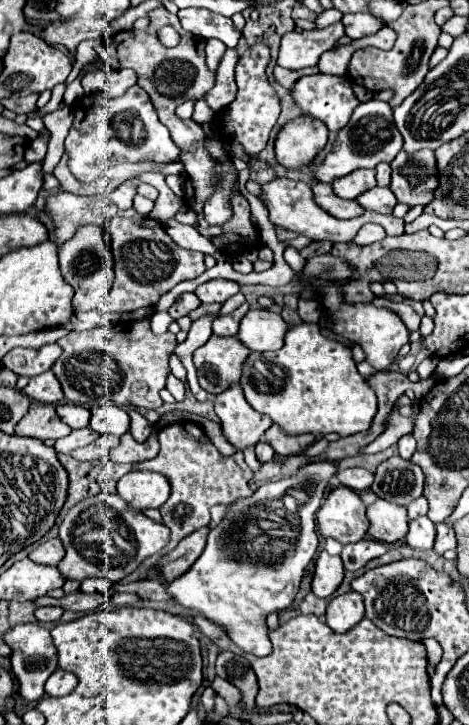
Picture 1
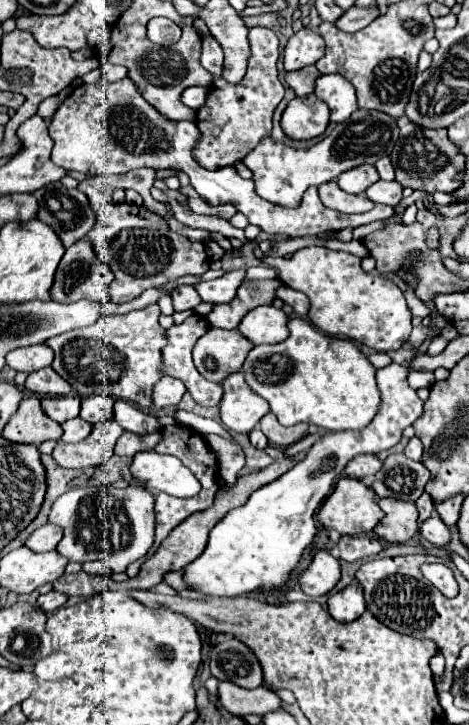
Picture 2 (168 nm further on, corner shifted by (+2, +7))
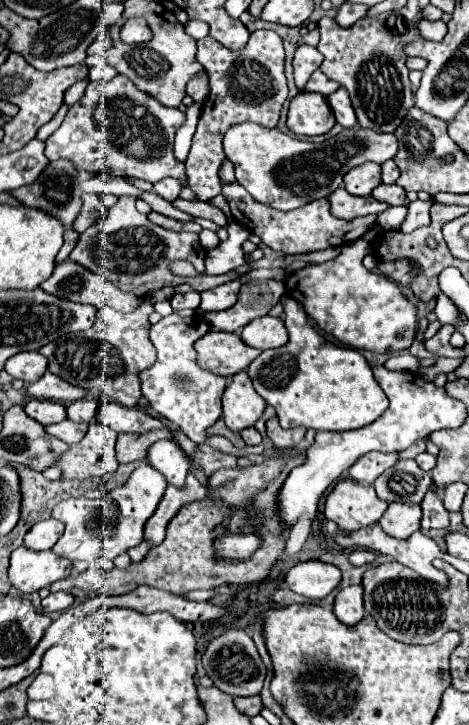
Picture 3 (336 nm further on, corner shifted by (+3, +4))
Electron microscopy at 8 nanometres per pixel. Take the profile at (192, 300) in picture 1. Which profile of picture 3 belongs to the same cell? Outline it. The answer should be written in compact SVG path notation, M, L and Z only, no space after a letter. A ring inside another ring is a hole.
M198 292L176 294L170 298L170 304L174 310L196 310L200 306L200 294Z

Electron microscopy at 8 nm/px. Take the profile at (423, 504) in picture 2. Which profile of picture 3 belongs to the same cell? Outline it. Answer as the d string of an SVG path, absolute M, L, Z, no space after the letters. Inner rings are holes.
M428 490L428 494L424 496L420 506L422 506L422 522L420 522L422 530L448 528L450 526L450 518L448 518L450 514L444 508L444 502L442 502L442 498L436 492Z

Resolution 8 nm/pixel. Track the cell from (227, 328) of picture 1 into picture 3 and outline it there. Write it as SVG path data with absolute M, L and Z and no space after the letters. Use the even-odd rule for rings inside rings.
M276 280L246 282L240 286L238 302L232 308L228 308L226 312L204 314L204 320L210 324L212 330L238 332L254 318L268 314L284 292L286 292L284 284Z

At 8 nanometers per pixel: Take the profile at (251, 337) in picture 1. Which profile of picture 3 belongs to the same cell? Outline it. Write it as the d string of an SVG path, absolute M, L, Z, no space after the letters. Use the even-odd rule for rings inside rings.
M262 316L262 318L252 320L250 324L244 326L240 336L248 346L258 348L258 350L280 348L288 342L288 332L286 332L284 322L274 316Z

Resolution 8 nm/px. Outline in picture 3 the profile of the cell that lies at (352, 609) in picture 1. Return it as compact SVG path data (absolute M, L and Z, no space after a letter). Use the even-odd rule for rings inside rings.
M362 586L342 588L334 598L334 614L342 624L354 626L364 618Z

